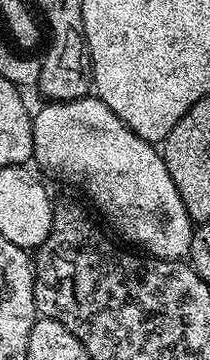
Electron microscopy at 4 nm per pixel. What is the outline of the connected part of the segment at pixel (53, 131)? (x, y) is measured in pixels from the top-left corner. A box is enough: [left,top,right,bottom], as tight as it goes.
[32,97,194,260]

